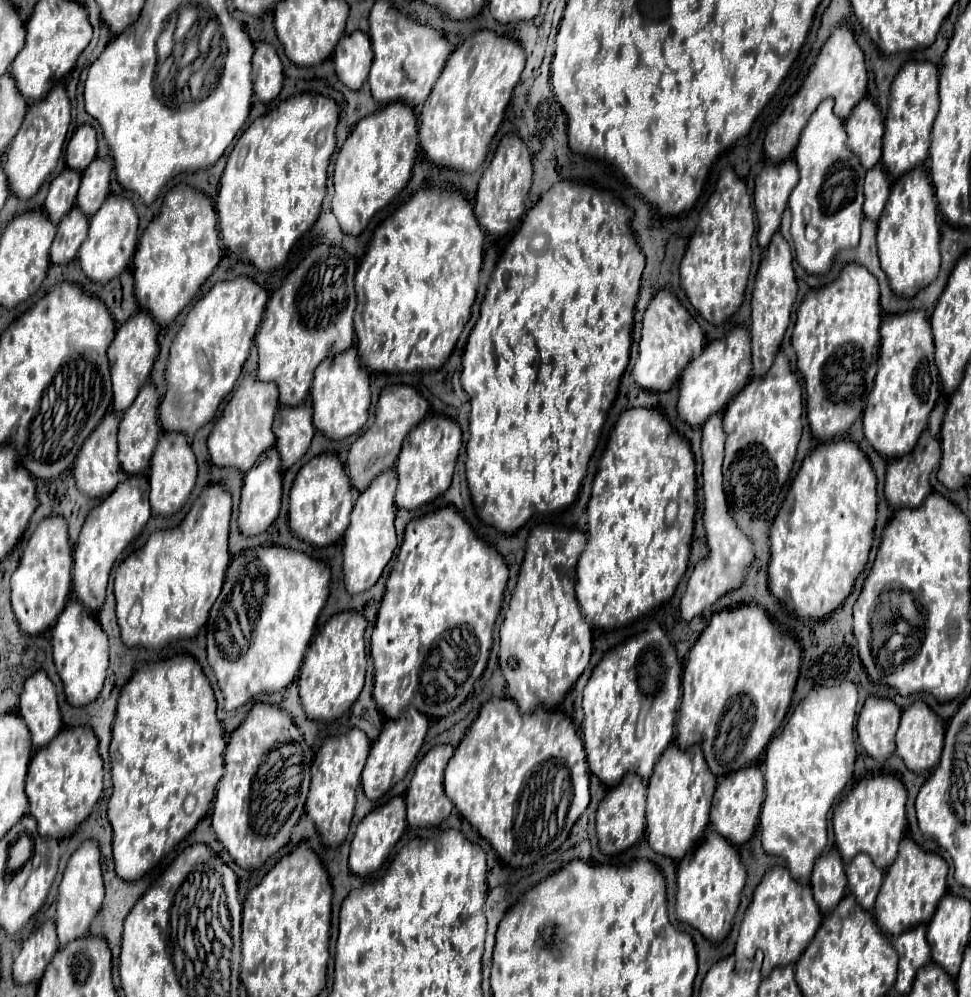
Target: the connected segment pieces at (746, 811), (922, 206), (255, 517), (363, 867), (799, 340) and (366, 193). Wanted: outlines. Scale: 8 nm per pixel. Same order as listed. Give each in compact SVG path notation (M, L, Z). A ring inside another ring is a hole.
M745 767L719 779L717 791L713 795L713 805L711 805L711 825L731 845L743 845L753 837L755 825L759 821L761 803L763 803L763 791L765 787L763 787L763 775L759 767Z
M923 167L909 171L903 175L903 179L899 179L899 183L893 185L891 197L879 219L877 245L881 269L885 271L895 295L911 299L917 295L917 291L935 281L941 267L937 203L935 189L931 187L931 179Z
M273 447L261 457L261 461L255 467L251 467L251 471L245 473L237 517L239 531L247 537L261 535L277 519L279 507L281 507L281 471L279 471L279 453Z
M393 797L389 803L375 807L369 815L363 817L363 821L357 825L357 831L351 841L351 853L349 853L349 869L357 877L365 877L369 873L375 873L387 859L389 851L397 845L403 831L407 827L405 821L405 801L403 797Z
M847 265L839 279L833 283L813 289L805 295L793 329L793 349L797 353L797 367L805 377L807 389L807 419L811 433L817 441L827 443L835 437L843 437L853 421L861 417L865 409L867 395L871 393L875 371L877 371L877 355L879 355L879 325L881 325L881 307L879 307L879 289L875 277L859 265Z
M389 103L385 109L379 109L367 117L363 117L343 143L337 161L335 161L335 171L333 171L333 185L335 185L335 195L333 195L333 213L341 225L341 231L347 235L361 235L373 215L383 209L387 203L393 201L393 197L407 185L411 179L411 169L417 157L417 147L419 147L419 133L417 133L417 119L405 103Z

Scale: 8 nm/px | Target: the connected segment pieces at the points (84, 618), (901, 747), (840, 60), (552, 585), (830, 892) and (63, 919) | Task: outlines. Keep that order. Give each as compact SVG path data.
M69 599L67 607L59 615L51 631L51 643L53 643L53 661L63 681L67 703L73 707L83 707L93 703L103 689L107 677L107 661L109 661L107 635L99 627L97 619L75 599Z
M917 701L911 707L903 709L899 731L897 731L897 751L895 753L905 761L909 771L913 773L931 771L941 759L943 737L945 737L945 723L923 701Z
M837 25L831 33L831 37L827 39L827 43L821 47L815 65L811 67L809 75L805 77L799 93L789 101L787 109L783 111L783 115L769 127L767 137L765 137L765 155L771 161L785 161L793 155L797 143L799 143L799 135L803 131L803 127L807 125L809 115L819 107L819 103L823 99L833 99L835 101L835 115L841 119L847 119L853 111L853 107L865 97L867 93L867 67L865 67L865 59L863 59L863 51L859 49L853 33L845 27L845 25Z
M535 527L527 539L527 551L521 565L521 573L517 585L513 589L511 605L505 611L505 619L501 625L501 651L499 651L499 667L503 677L507 679L507 691L511 699L519 705L523 713L533 713L537 707L555 709L567 691L575 685L575 681L585 671L591 659L593 633L591 625L583 619L579 611L579 603L575 597L575 569L577 561L585 547L585 533L569 531L569 529L541 529Z
M837 849L819 857L819 863L815 863L815 871L811 875L811 889L823 913L831 913L845 897L847 877L843 867L845 863L837 853Z
M85 841L69 859L67 869L63 873L63 881L59 885L57 895L57 935L59 945L67 947L73 939L85 937L89 933L89 925L101 909L105 897L103 877L101 877L101 861L99 861L99 847L95 841Z

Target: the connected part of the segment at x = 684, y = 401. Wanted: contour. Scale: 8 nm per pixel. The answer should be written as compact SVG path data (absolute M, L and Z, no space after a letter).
M733 329L727 337L713 341L683 371L679 385L677 413L693 429L701 427L713 413L725 411L729 401L751 381L751 335L747 329Z

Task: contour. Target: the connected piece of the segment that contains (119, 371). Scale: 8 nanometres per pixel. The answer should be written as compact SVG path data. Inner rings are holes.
M139 311L117 329L117 335L109 347L109 365L111 365L111 379L113 379L113 409L117 413L129 409L139 389L147 383L155 357L159 353L157 337L159 337L159 325L151 319L147 311Z

